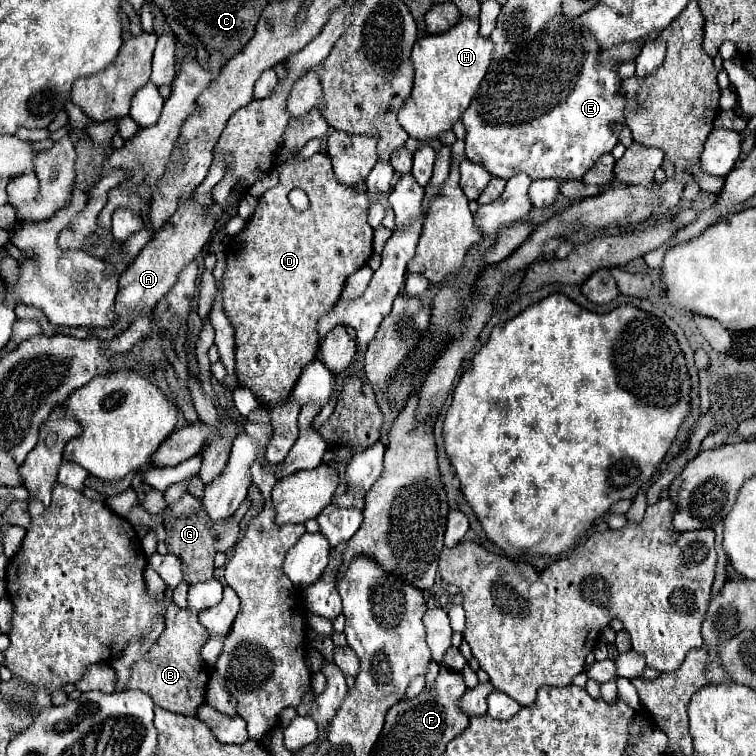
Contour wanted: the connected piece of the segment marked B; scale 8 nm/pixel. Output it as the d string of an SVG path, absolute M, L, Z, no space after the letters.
M171 603L165 609L165 631L149 649L149 655L133 665L127 689L141 689L149 693L155 705L171 713L197 717L199 707L205 703L209 683L209 667L201 657L201 647L207 639L209 633L201 627L197 611L179 609L175 603Z

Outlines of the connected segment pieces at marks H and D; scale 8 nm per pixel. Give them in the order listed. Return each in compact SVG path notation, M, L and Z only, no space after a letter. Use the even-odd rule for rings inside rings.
M461 17L459 23L445 33L429 35L429 37L425 35L425 37L417 39L417 43L413 45L413 53L411 53L411 61L415 67L415 83L413 83L413 91L411 91L409 99L399 109L401 127L411 137L417 137L421 141L435 139L439 133L449 131L451 125L461 119L463 111L469 107L473 95L477 93L477 89L487 73L487 67L491 63L491 57L493 57L493 41L479 35L479 19L473 19L473 17Z
M317 153L307 161L297 161L293 155L289 155L287 161L277 167L277 171L279 185L265 191L265 199L263 195L259 197L253 217L227 245L227 265L221 285L223 311L235 329L239 385L249 387L261 403L275 403L291 393L293 383L297 383L297 375L301 375L301 371L315 359L319 345L319 317L339 301L345 279L363 267L373 253L373 229L367 223L367 193L359 193L355 187L339 183L327 155ZM293 189L303 189L307 193L311 203L309 209L297 211L289 203L287 195Z

